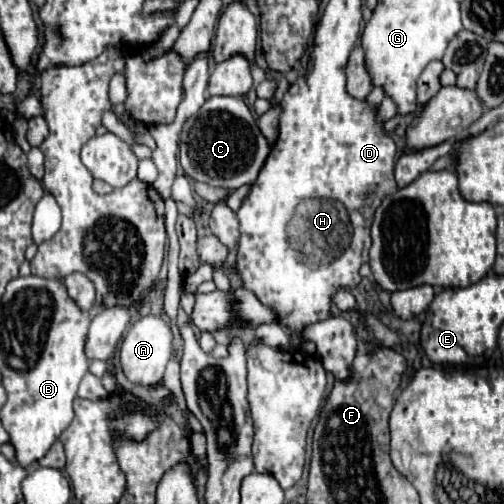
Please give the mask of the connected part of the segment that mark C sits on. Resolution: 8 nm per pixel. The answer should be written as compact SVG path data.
M211 96L183 126L179 162L185 174L193 180L235 190L243 184L255 182L267 156L269 144L243 98Z

